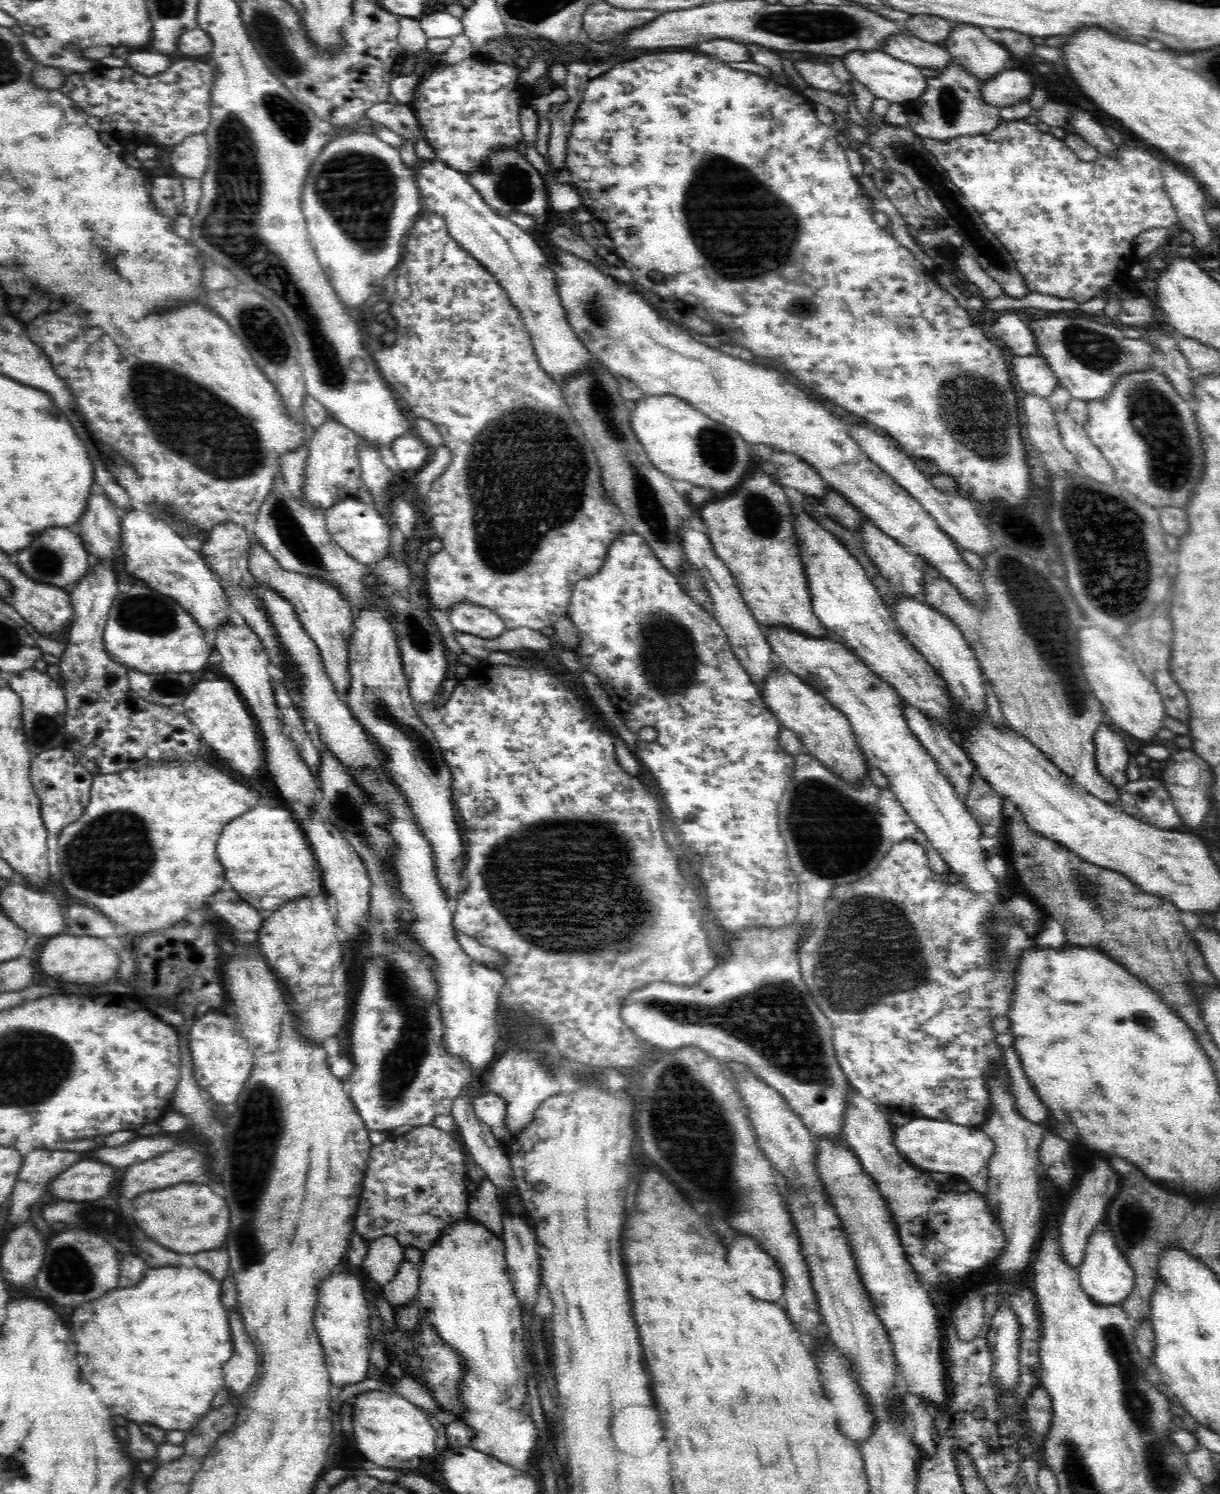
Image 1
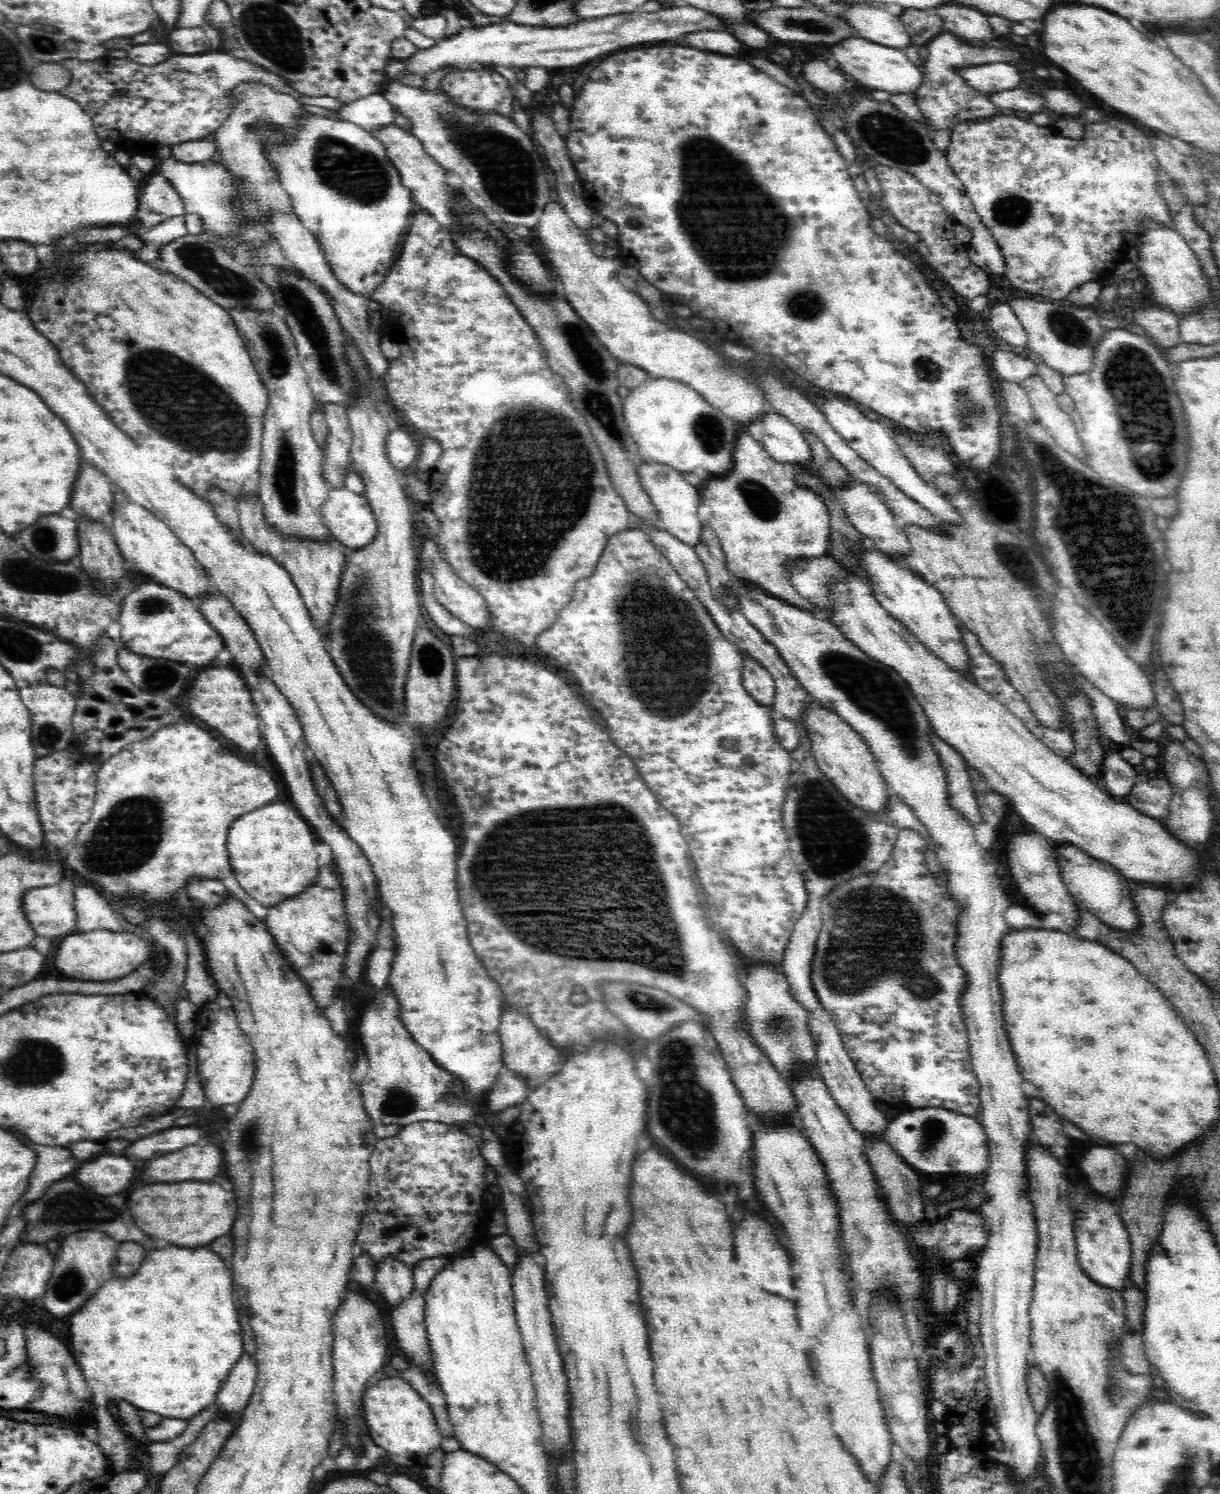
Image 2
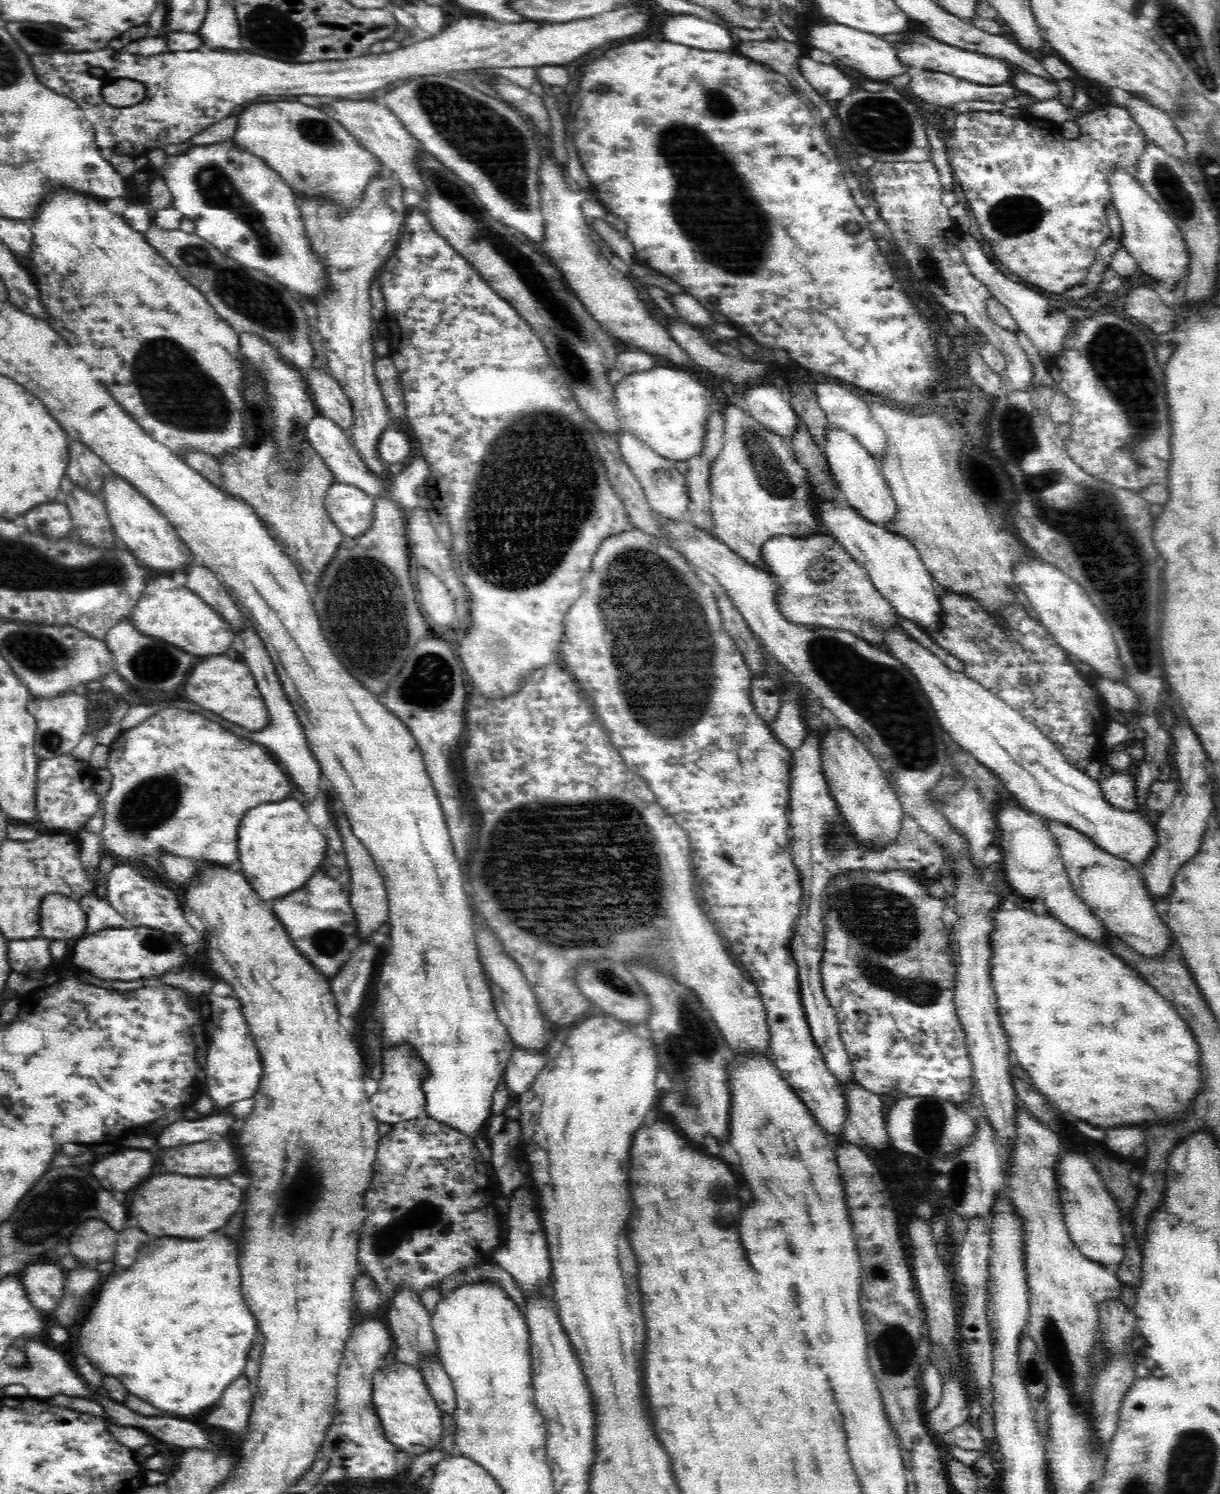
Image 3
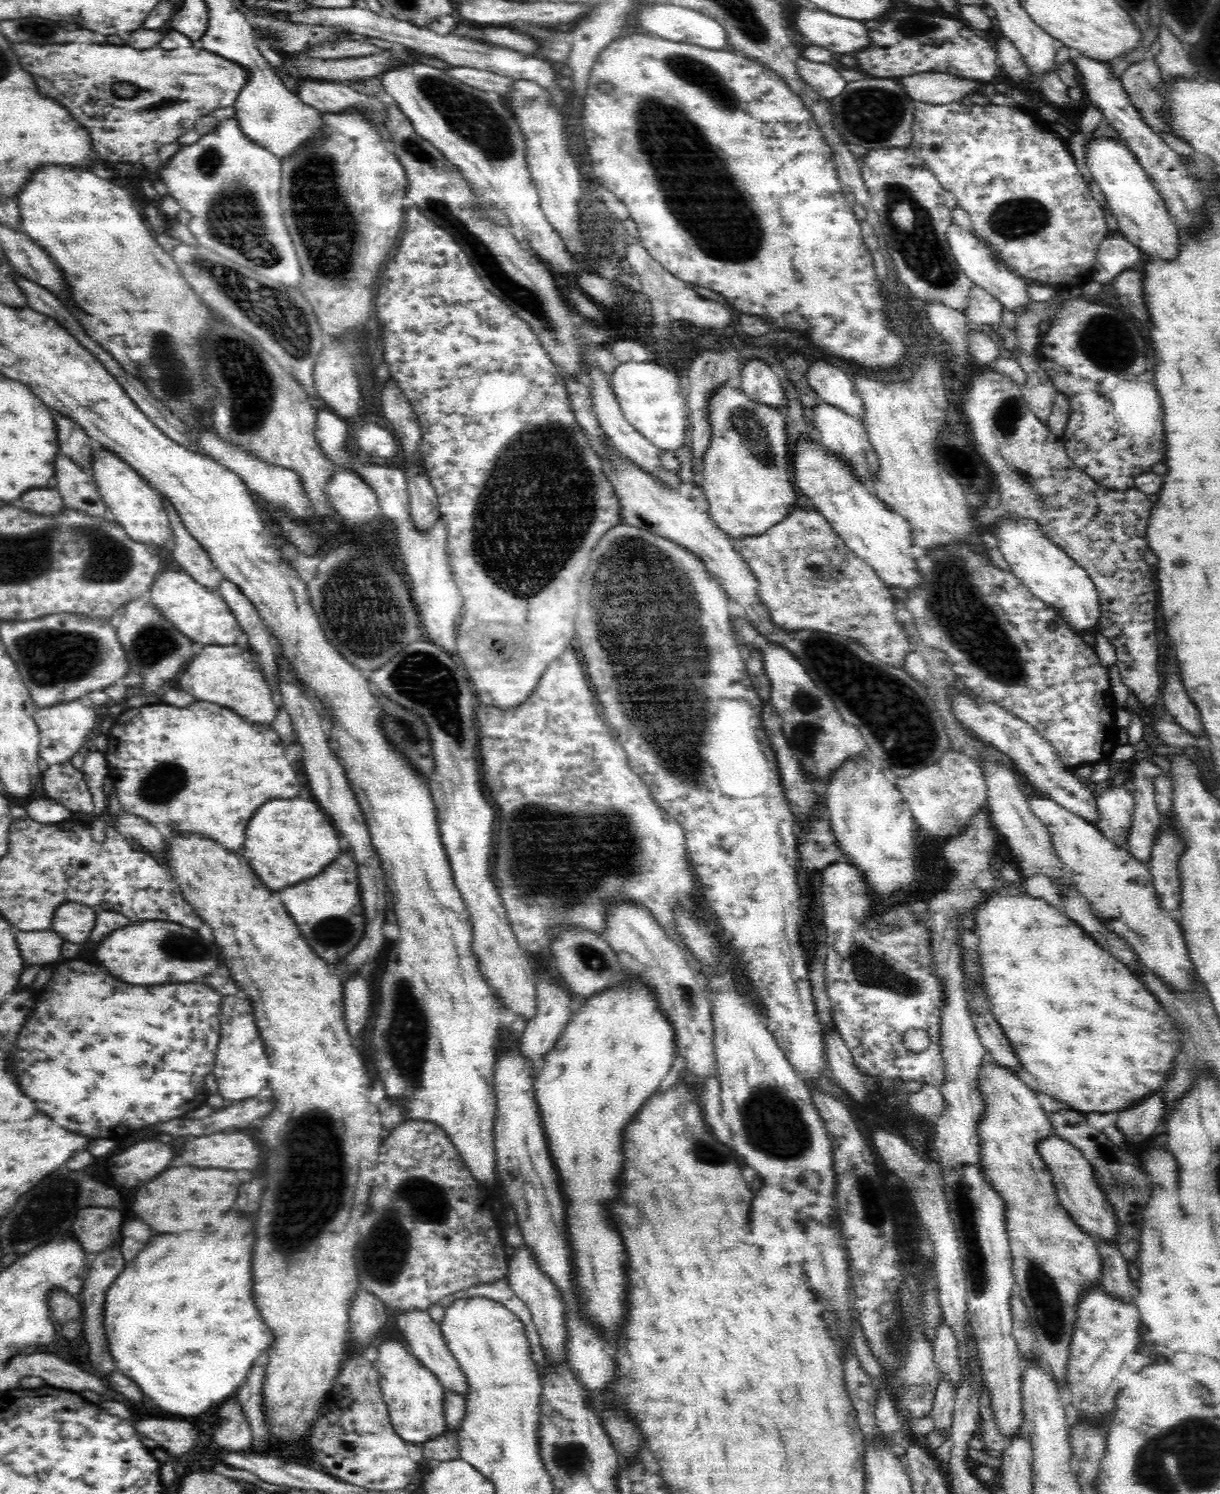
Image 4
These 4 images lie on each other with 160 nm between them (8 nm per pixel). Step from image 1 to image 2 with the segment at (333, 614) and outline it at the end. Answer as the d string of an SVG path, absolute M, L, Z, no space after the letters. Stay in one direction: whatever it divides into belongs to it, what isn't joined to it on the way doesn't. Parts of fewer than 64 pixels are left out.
M240 496L236 499L241 534L245 542L248 542L253 552L264 553L265 557L273 558L274 562L280 563L289 573L289 577L292 577L294 586L297 587L306 608L308 608L309 616L312 616L325 640L332 611L338 600L338 586L340 586L342 570L346 566L346 560L350 560L349 554L353 550L336 539L328 542L304 539L304 537L298 539L294 535L284 535L266 521L264 505L262 505L259 496Z

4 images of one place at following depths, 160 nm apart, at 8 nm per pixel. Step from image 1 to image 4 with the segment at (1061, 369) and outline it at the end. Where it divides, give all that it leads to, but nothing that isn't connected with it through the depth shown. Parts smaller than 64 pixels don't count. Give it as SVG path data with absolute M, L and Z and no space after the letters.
M954 223L949 226L946 233L949 249L955 256L956 262L959 264L962 272L964 272L970 280L974 281L975 285L988 291L988 293L996 297L1004 307L1015 314L1027 311L1027 304L1031 301L1028 296L1028 291L1026 291L1028 280L1022 279L1020 275L1016 276L1014 272L1008 271L1007 266L1005 266L1002 261L996 260L994 250L971 231L964 228L964 226Z

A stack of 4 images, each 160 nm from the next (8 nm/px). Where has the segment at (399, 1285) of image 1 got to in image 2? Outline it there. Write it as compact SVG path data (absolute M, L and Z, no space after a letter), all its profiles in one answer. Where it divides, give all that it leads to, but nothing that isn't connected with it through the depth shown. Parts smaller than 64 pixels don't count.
M416 1292L391 1308L392 1325L400 1350L424 1374L432 1374L433 1354L424 1325L424 1297Z

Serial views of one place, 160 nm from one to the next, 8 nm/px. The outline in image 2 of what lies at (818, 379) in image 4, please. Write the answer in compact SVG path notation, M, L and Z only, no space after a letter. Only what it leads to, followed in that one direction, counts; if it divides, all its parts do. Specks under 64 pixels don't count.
M840 399L826 400L820 407L826 420L836 429L840 436L852 447L870 466L873 466L882 476L888 477L900 491L908 493L910 498L926 507L933 515L940 517L944 524L963 525L963 515L949 500L943 497L938 489L925 481L916 471L909 460L902 454L894 431L884 419L874 418L864 414L860 407Z

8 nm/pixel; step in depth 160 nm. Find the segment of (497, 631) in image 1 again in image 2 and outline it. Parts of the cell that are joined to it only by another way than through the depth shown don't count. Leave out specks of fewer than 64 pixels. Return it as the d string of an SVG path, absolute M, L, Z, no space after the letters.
M433 535L426 538L422 544L419 565L420 569L428 570L428 573L434 577L434 596L436 596L437 601L442 604L442 607L444 607L446 611L472 628L482 629L485 626L492 626L488 603L472 586L469 586L467 582L457 578L453 570L450 570L449 564L445 562L442 556L442 550L440 550Z

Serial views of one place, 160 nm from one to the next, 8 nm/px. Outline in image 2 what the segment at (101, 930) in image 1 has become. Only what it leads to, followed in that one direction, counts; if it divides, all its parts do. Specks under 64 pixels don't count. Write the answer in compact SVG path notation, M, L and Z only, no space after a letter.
M79 882L74 889L74 909L76 909L75 932L87 933L90 930L106 928L120 932L122 926L116 920L117 909L106 899L106 895L88 882Z

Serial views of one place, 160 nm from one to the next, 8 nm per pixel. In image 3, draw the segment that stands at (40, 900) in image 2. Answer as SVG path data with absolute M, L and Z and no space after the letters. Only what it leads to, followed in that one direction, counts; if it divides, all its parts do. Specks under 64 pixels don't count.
M46 894L40 902L40 936L77 940L86 935L88 917L80 903L64 894Z

